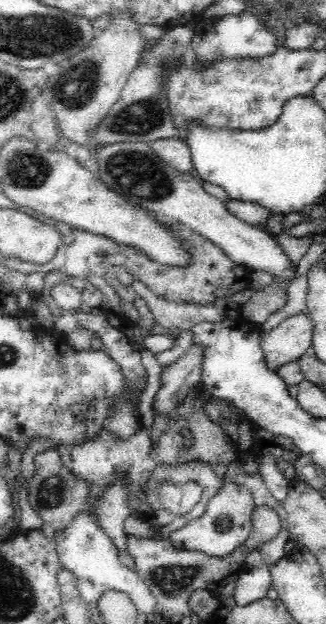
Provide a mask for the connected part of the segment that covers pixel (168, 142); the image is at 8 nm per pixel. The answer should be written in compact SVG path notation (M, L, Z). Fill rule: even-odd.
M165 138L154 141L149 146L171 169L181 173L193 172L190 149L181 139Z

